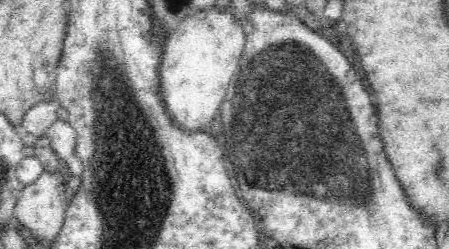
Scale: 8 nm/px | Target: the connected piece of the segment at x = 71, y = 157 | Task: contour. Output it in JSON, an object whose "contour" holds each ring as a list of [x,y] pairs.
{"contour":[[[56,120],[47,129],[45,136],[50,140],[50,145],[68,173],[67,175],[80,176],[83,165],[76,155],[76,130],[67,121]]]}

